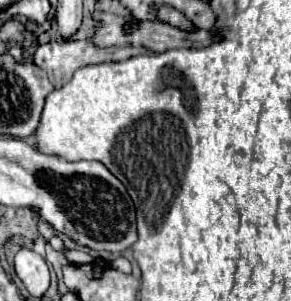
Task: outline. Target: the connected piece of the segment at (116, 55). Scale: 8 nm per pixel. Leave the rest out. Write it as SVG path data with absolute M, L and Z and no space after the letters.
M65 40L65 42L47 42L47 44L39 44L37 50L35 50L35 56L33 56L33 62L35 66L39 66L41 70L47 72L51 84L55 88L59 86L65 86L75 70L83 68L83 66L89 66L89 64L103 64L103 62L121 62L121 60L127 60L131 56L137 56L137 54L153 54L151 50L147 48L133 48L133 46L111 46L111 48L97 48L91 40Z

